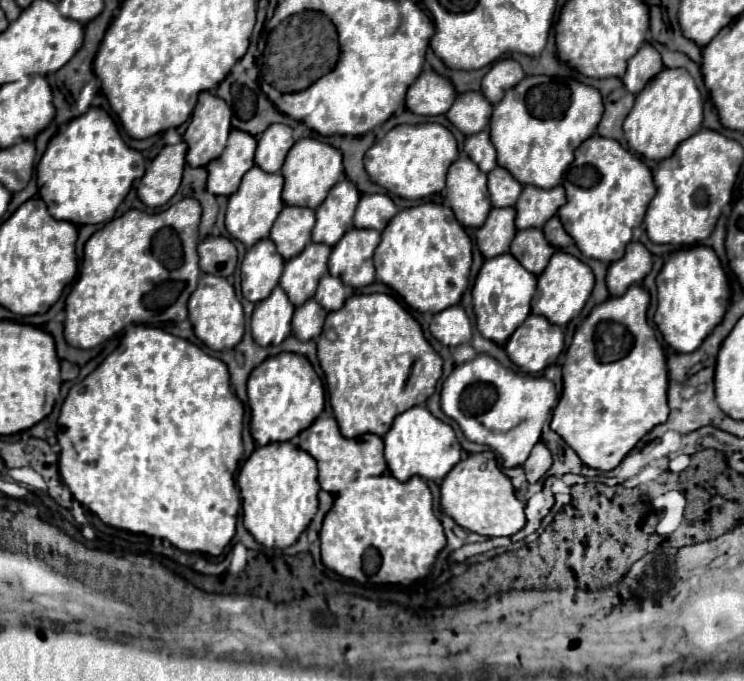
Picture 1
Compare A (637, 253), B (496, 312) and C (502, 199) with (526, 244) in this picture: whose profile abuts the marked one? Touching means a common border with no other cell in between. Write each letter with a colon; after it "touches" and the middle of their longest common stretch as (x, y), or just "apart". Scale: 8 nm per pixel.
A: apart
B: touches (522, 265)
C: apart

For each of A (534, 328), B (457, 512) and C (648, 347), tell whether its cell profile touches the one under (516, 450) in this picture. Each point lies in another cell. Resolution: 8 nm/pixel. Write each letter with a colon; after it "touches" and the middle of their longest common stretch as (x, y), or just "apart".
A: touches (528, 373)
B: touches (494, 454)
C: touches (554, 408)

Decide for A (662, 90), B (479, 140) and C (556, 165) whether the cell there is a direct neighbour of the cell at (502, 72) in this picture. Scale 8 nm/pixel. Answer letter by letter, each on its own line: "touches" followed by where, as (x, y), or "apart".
A: apart
B: apart
C: touches (508, 90)

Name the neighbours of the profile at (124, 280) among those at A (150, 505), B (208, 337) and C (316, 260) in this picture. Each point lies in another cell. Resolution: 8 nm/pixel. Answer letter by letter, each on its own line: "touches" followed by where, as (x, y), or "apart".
A: touches (136, 324)
B: touches (190, 295)
C: apart

